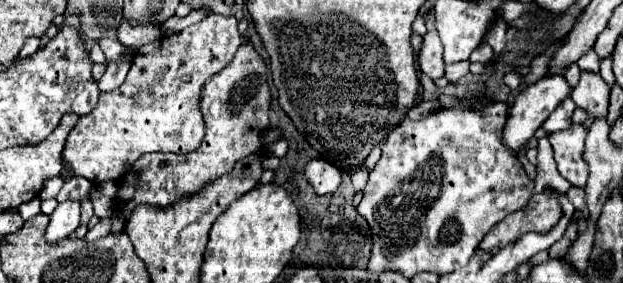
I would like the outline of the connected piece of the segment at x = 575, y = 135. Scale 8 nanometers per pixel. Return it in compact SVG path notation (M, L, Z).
M570 126L564 132L554 132L548 136L554 148L554 160L558 164L558 172L578 188L584 188L588 180L588 164L582 158L582 146L586 138L584 126Z

